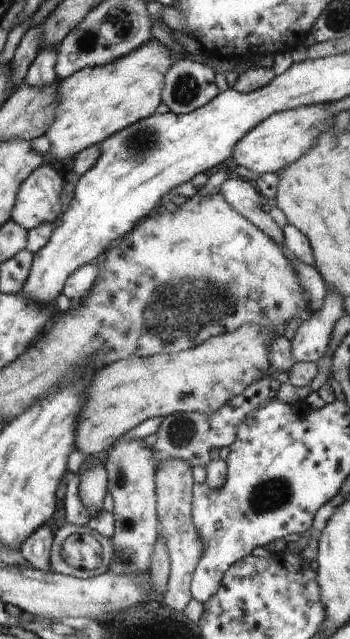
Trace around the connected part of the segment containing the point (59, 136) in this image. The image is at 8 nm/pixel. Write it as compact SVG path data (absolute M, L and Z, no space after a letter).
M151 38L150 41L146 41L129 55L107 62L102 66L79 70L65 79L58 80L61 82L59 89L61 103L56 112L56 120L46 134L52 144L47 153L50 160L57 166L67 167L80 151L99 145L110 135L115 135L123 128L130 127L131 124L154 115L156 108L162 102L161 92L164 88L165 74L175 62L182 59L184 59L182 54L172 55L169 48L162 45L160 41Z

